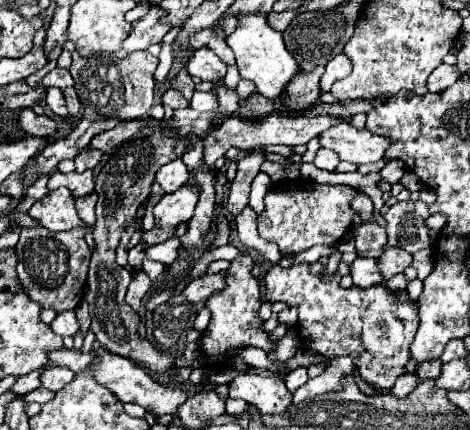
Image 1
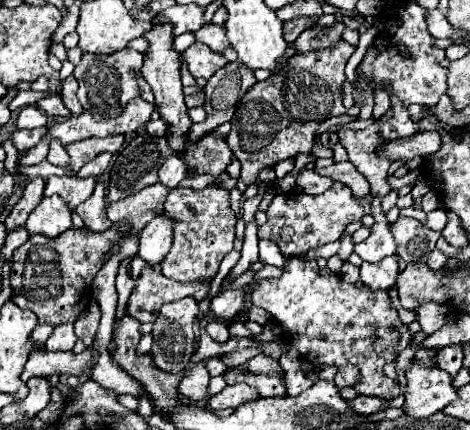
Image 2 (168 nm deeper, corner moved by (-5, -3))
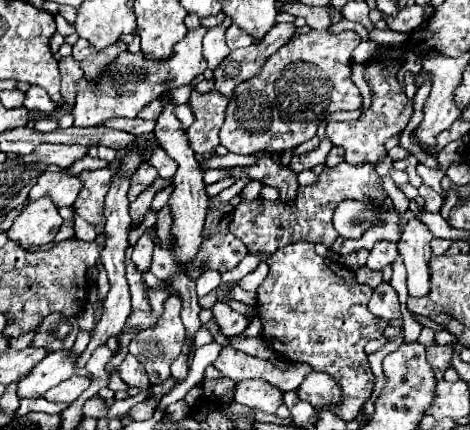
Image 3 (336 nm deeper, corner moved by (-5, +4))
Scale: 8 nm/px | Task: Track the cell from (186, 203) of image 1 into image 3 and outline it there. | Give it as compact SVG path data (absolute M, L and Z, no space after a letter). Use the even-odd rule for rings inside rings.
M145 232L137 244L133 246L133 256L131 260L135 262L137 268L143 268L143 270L149 270L151 266L151 256L153 256L153 250L155 250L155 242L153 242L153 236L149 232Z

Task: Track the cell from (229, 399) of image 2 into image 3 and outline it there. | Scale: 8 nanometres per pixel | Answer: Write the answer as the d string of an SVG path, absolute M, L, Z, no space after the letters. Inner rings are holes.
M259 378L241 380L233 390L233 400L245 406L259 408L267 414L275 414L275 410L283 404L283 392Z

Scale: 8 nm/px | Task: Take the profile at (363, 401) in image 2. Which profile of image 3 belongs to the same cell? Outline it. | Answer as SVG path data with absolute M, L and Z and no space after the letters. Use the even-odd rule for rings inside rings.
M311 372L303 384L297 388L297 396L301 400L307 400L315 408L325 408L325 406L339 406L341 404L341 390L337 382L327 374L327 372Z

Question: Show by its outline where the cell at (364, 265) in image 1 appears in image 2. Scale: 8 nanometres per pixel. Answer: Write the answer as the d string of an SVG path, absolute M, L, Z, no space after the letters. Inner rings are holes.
M397 255L385 257L381 263L363 263L361 281L371 289L391 289L397 279Z

